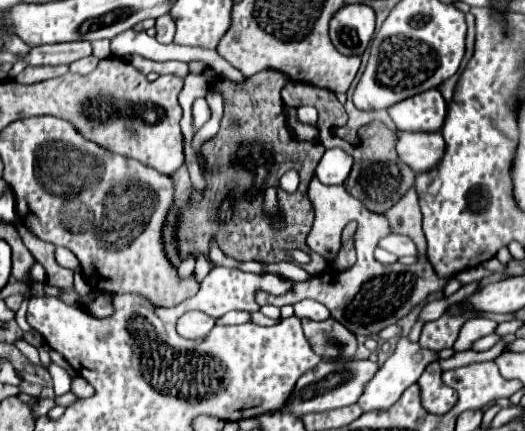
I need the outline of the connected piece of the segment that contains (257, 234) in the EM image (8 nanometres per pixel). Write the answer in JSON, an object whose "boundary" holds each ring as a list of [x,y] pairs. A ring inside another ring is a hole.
{"boundary":[[[262,70],[244,82],[232,82],[218,76],[212,86],[224,98],[224,116],[220,120],[220,132],[200,146],[204,156],[204,180],[206,190],[202,196],[196,196],[192,188],[192,198],[188,206],[178,216],[176,242],[180,260],[186,256],[198,258],[200,254],[208,258],[210,240],[216,240],[220,250],[226,256],[236,258],[238,262],[282,262],[292,260],[288,250],[304,250],[312,256],[312,262],[302,266],[308,274],[320,274],[328,262],[318,254],[312,254],[306,244],[306,236],[312,230],[312,204],[306,196],[308,182],[314,176],[314,168],[324,154],[320,142],[302,142],[294,138],[288,130],[286,112],[280,104],[280,90],[286,84],[288,76],[276,70]],[[232,120],[240,120],[240,128],[232,130]],[[296,170],[300,174],[300,186],[294,194],[278,190],[278,200],[282,204],[284,228],[274,228],[268,216],[264,214],[264,192],[270,186],[278,186],[278,180],[284,172]]]}

